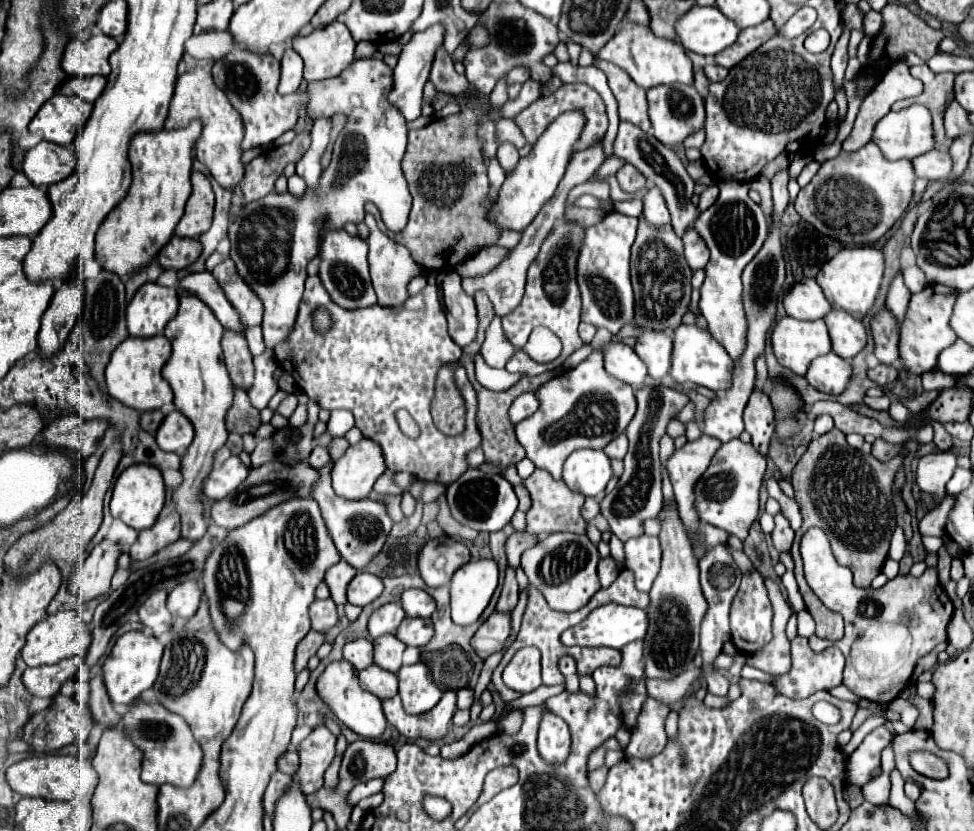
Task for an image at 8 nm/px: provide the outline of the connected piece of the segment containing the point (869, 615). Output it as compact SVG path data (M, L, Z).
M809 529L803 535L801 557L805 563L805 579L809 587L831 611L841 613L845 623L845 637L841 641L829 643L827 639L811 637L809 647L815 653L821 653L833 645L839 647L841 653L849 659L853 641L867 631L867 663L847 661L843 685L861 699L875 701L879 705L891 703L907 689L917 661L931 653L939 643L947 641L947 625L953 615L953 603L941 587L937 571L925 569L919 579L911 575L897 575L881 589L867 587L867 591L859 591L859 587L853 585L851 571L835 561L829 539L821 529Z

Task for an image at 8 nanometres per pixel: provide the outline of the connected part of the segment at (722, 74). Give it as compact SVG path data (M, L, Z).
M707 63L705 65L705 75L709 77L709 81L721 81L721 79L725 79L727 77L727 69L725 67L721 67L721 65L717 65L717 63Z

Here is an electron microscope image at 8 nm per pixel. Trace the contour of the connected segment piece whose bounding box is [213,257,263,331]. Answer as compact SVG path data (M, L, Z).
M223 259L223 263L219 263L213 269L213 277L217 279L217 283L221 285L221 289L225 291L229 303L237 309L241 323L247 329L261 325L261 317L263 317L263 305L261 301L255 297L255 293L243 283L243 279L237 275L235 271L235 263L231 263L231 259Z

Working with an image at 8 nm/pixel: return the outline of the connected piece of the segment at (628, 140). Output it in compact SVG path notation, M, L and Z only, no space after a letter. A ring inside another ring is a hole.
M619 123L619 133L617 133L617 139L613 143L613 155L623 159L625 163L633 165L637 171L641 171L647 177L647 181L651 185L655 185L661 191L661 195L667 203L667 209L671 211L671 225L673 225L675 233L681 237L685 233L685 229L697 219L699 211L691 203L693 179L685 171L685 167L683 167L681 159L675 155L675 151L665 147L663 143L659 143L653 135L641 131L633 123Z

